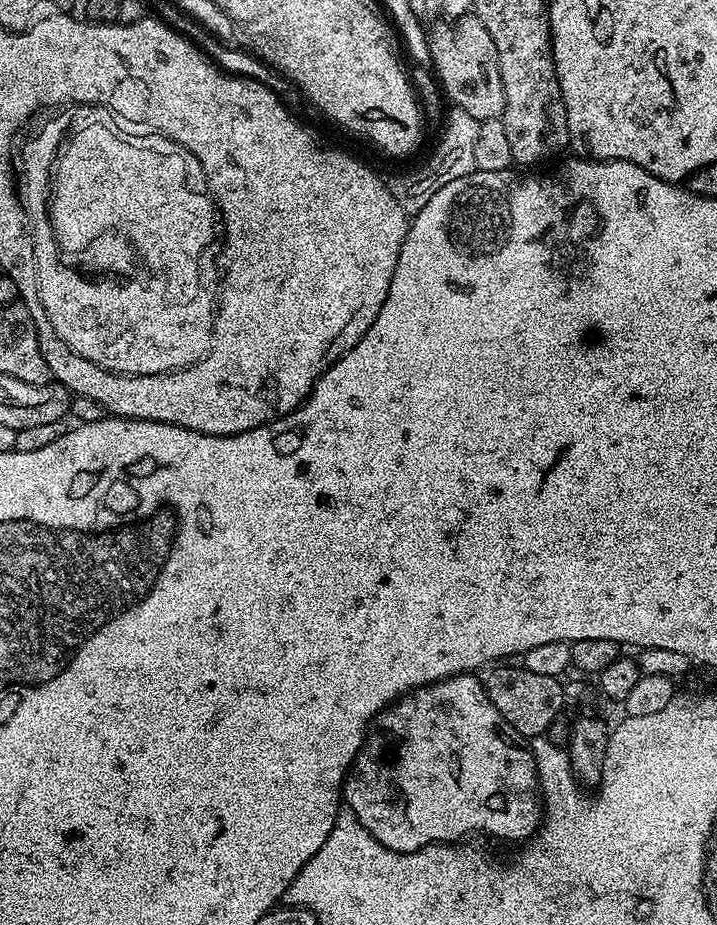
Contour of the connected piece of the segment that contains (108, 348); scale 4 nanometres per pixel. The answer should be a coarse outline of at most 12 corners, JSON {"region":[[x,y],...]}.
{"region":[[31,236],[52,329],[127,376],[189,368],[212,345],[218,269],[163,252],[108,300]]}

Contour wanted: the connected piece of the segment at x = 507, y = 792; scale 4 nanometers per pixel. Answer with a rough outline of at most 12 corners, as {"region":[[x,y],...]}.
{"region":[[476,674],[375,717],[344,778],[379,844],[524,842],[536,759]]}

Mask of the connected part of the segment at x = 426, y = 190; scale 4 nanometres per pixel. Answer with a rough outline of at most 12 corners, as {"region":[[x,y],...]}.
{"region":[[449,111],[421,168],[387,181],[394,202],[418,213],[442,185],[473,171],[480,121]]}

